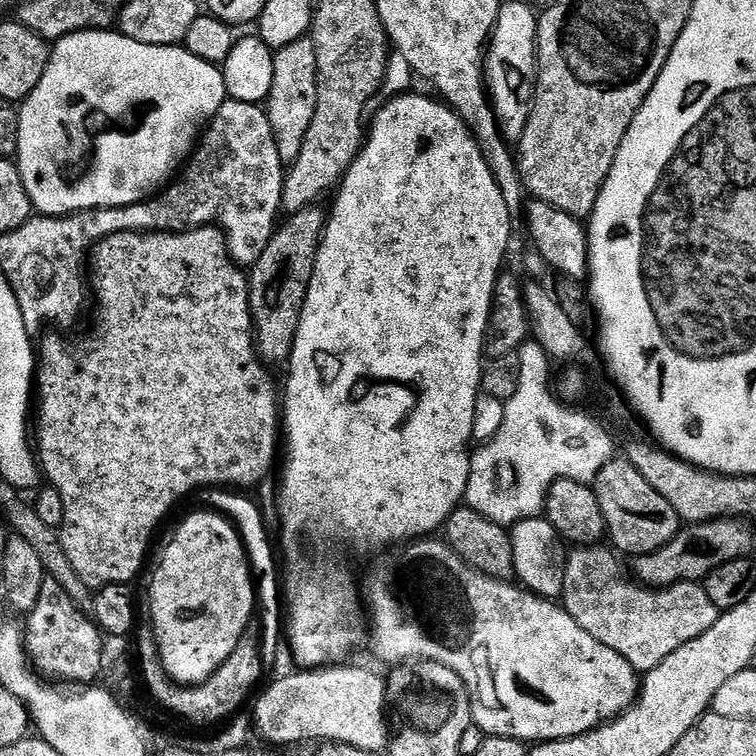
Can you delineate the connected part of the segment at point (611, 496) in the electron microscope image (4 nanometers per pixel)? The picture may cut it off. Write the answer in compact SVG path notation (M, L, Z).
M613 458L602 466L594 481L594 491L602 510L607 539L612 539L611 547L617 553L625 552L629 558L645 556L657 552L680 533L682 521L674 506L670 506L670 502L634 470L627 458Z

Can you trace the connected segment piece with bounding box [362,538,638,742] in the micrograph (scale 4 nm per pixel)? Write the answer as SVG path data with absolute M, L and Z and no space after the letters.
M421 538L411 542L405 542L399 546L392 546L383 553L384 556L381 560L376 560L372 564L372 569L368 572L368 581L365 582L364 588L362 584L362 592L368 595L368 616L372 619L372 632L370 628L370 640L372 636L372 652L381 660L382 663L388 664L387 666L399 666L405 662L411 662L414 660L426 660L432 664L444 667L444 670L451 670L456 672L461 680L464 682L464 687L468 689L470 693L470 704L474 709L474 716L480 719L480 728L482 733L491 736L504 736L506 739L514 739L523 742L551 742L554 740L569 740L575 736L581 736L587 732L592 732L595 728L599 728L602 722L611 722L616 719L628 707L631 707L638 695L638 672L635 668L632 668L631 664L627 662L624 657L620 656L618 653L615 653L614 650L608 649L598 642L594 637L591 637L590 634L586 632L583 628L578 626L577 622L574 622L574 618L570 618L570 614L564 609L559 603L553 602L551 599L544 599L542 596L538 596L531 591L525 590L523 587L517 586L512 582L505 582L502 580L496 580L493 577L488 577L486 574L478 571L476 568L468 565L464 560L460 559L458 553L449 547L443 539L440 538Z

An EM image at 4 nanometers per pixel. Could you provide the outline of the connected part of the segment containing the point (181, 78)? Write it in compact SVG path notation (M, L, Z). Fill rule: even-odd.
M119 30L80 31L62 37L55 41L51 49L42 82L38 82L38 86L34 86L34 90L19 105L18 119L14 127L14 163L20 170L22 186L29 195L33 209L41 216L70 216L74 212L91 212L94 208L125 208L155 197L173 179L178 165L191 157L198 137L227 99L228 87L224 84L223 71L217 65L190 54L183 46L146 46L146 42L134 42L134 38L126 38Z

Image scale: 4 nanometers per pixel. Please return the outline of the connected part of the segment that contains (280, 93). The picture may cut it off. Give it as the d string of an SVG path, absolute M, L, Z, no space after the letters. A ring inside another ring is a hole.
M303 38L290 42L289 45L275 49L272 61L274 62L274 82L270 86L270 94L266 101L268 121L274 130L274 142L278 146L278 154L286 166L291 166L302 150L303 138L315 116L315 103L318 102L318 67L314 54L314 42L310 38Z

